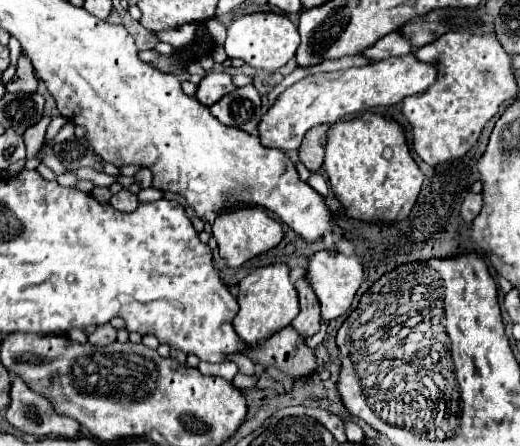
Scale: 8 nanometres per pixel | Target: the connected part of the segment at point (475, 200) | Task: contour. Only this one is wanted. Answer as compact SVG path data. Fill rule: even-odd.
M469 192L469 194L465 196L465 200L463 200L463 206L461 206L461 216L463 216L463 220L465 220L467 224L471 224L471 222L475 220L475 216L479 214L481 206L483 206L481 194Z

